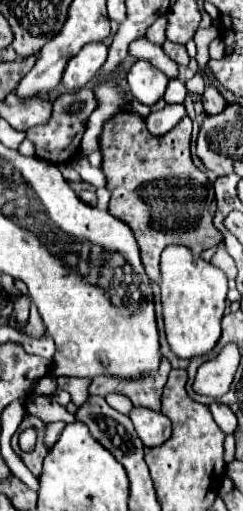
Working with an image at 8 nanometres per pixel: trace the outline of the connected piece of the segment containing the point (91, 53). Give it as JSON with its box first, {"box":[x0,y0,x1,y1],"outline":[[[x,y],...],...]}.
{"box":[62,42,108,92],"outline":[[[90,42],[86,44],[66,66],[64,76],[62,76],[62,84],[68,92],[78,92],[80,88],[84,88],[94,76],[96,72],[102,68],[102,64],[106,62],[108,56],[108,46],[102,42]]]}

